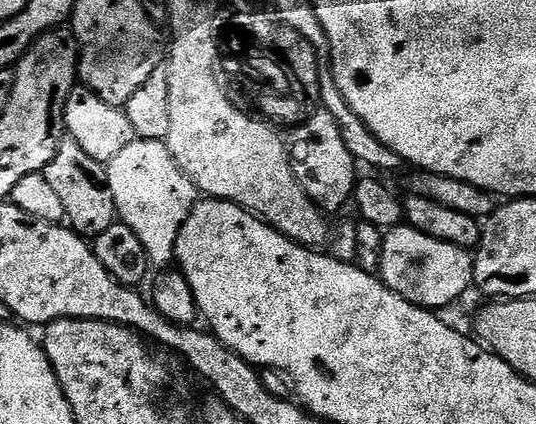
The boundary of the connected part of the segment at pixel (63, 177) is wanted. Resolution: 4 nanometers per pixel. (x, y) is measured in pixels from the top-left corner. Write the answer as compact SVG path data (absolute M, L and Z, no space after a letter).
M68 135L58 140L55 155L43 172L55 195L59 195L59 203L63 203L65 212L64 220L74 233L96 235L115 223L117 209L105 182L107 173L102 162L93 161L91 155L87 155L87 151L83 151L83 147L79 147L79 143L75 143Z

